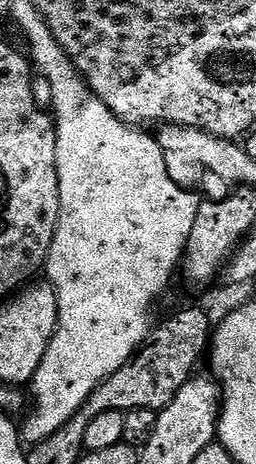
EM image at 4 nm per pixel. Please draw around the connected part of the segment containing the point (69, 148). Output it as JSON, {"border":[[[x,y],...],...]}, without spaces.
{"border":[[[21,20],[17,27],[25,34],[25,39],[29,42],[28,58],[35,68],[36,74],[45,78],[45,83],[49,86],[49,95],[53,98],[52,114],[55,116],[57,124],[57,172],[59,173],[59,201],[61,202],[61,216],[55,229],[55,237],[51,241],[49,258],[45,260],[43,268],[47,281],[55,289],[57,298],[57,328],[47,345],[47,353],[43,353],[43,361],[39,361],[39,369],[35,369],[31,380],[33,395],[31,391],[31,410],[24,416],[23,422],[23,439],[26,444],[42,443],[47,441],[53,433],[59,433],[75,413],[79,413],[81,406],[91,397],[91,393],[111,373],[123,369],[131,356],[135,355],[138,349],[145,343],[146,337],[149,336],[151,328],[154,326],[153,306],[157,303],[157,298],[164,293],[169,287],[169,282],[173,279],[173,270],[180,268],[183,263],[185,246],[191,237],[191,225],[195,225],[195,213],[199,213],[199,205],[202,200],[192,191],[186,191],[175,181],[171,181],[171,173],[167,173],[167,161],[163,157],[163,149],[158,145],[156,138],[152,134],[144,135],[144,130],[134,129],[118,119],[99,97],[85,84],[84,79],[75,69],[73,62],[63,53],[63,49],[51,33],[51,29],[43,21],[33,25],[29,20]]]}

